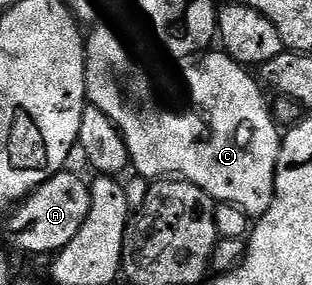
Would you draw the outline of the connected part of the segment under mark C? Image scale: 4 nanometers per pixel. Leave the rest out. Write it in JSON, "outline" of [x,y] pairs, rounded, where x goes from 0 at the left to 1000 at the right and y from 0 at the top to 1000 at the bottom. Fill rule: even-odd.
{"outline":[[[304,102],[276,119],[266,165],[279,354],[308,368],[369,435],[401,495],[417,589],[442,618],[522,628],[558,614],[612,635],[644,656],[679,709],[756,719],[785,737],[795,761],[827,768],[862,740],[881,695],[901,453],[875,407],[872,372],[843,344],[846,302],[724,186],[673,186],[641,196],[612,221],[628,228],[580,246],[564,270],[506,270],[433,218],[429,193],[394,161],[391,137],[362,105]]]}

